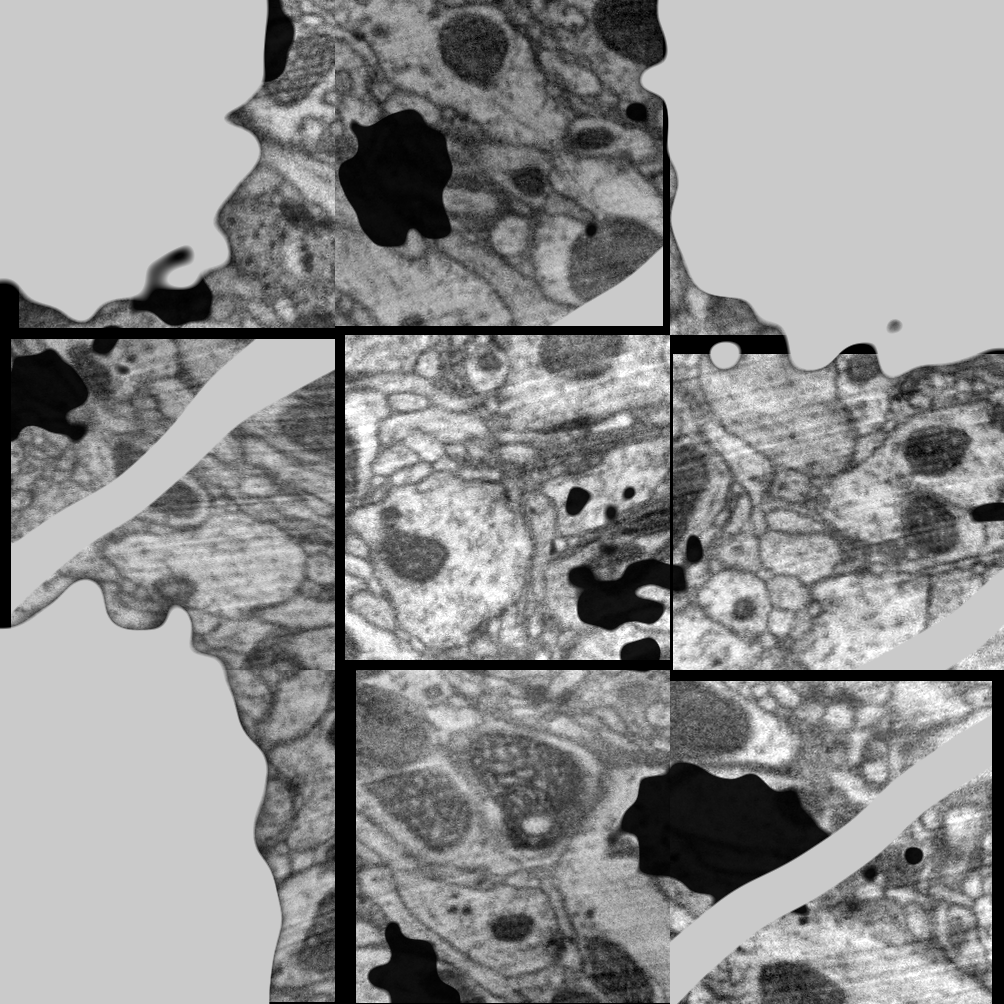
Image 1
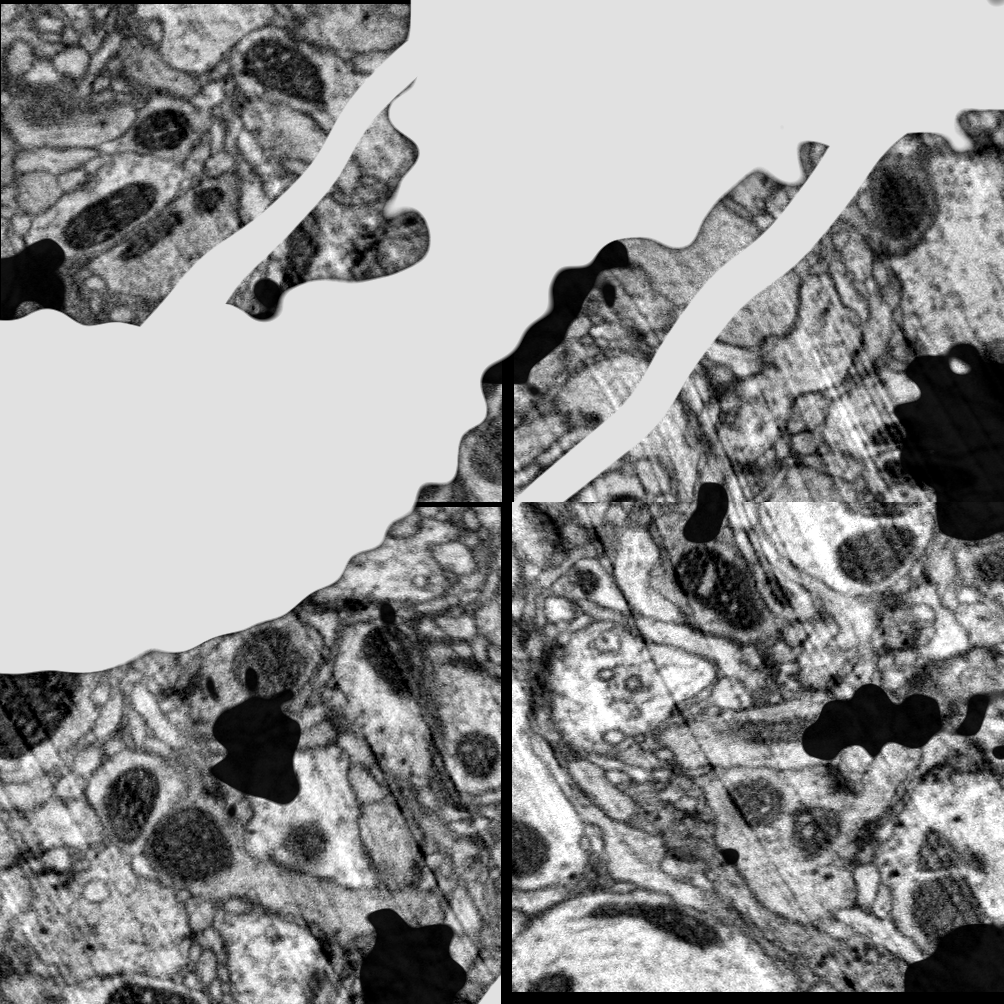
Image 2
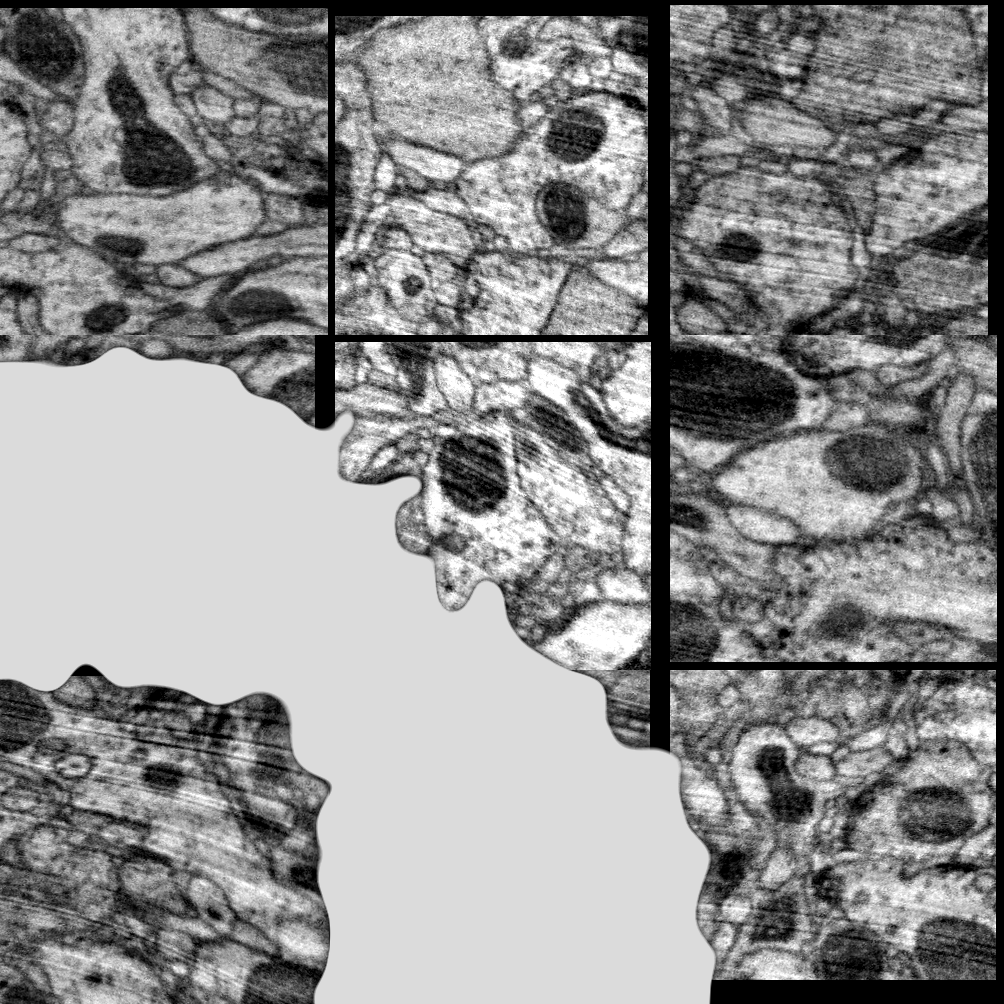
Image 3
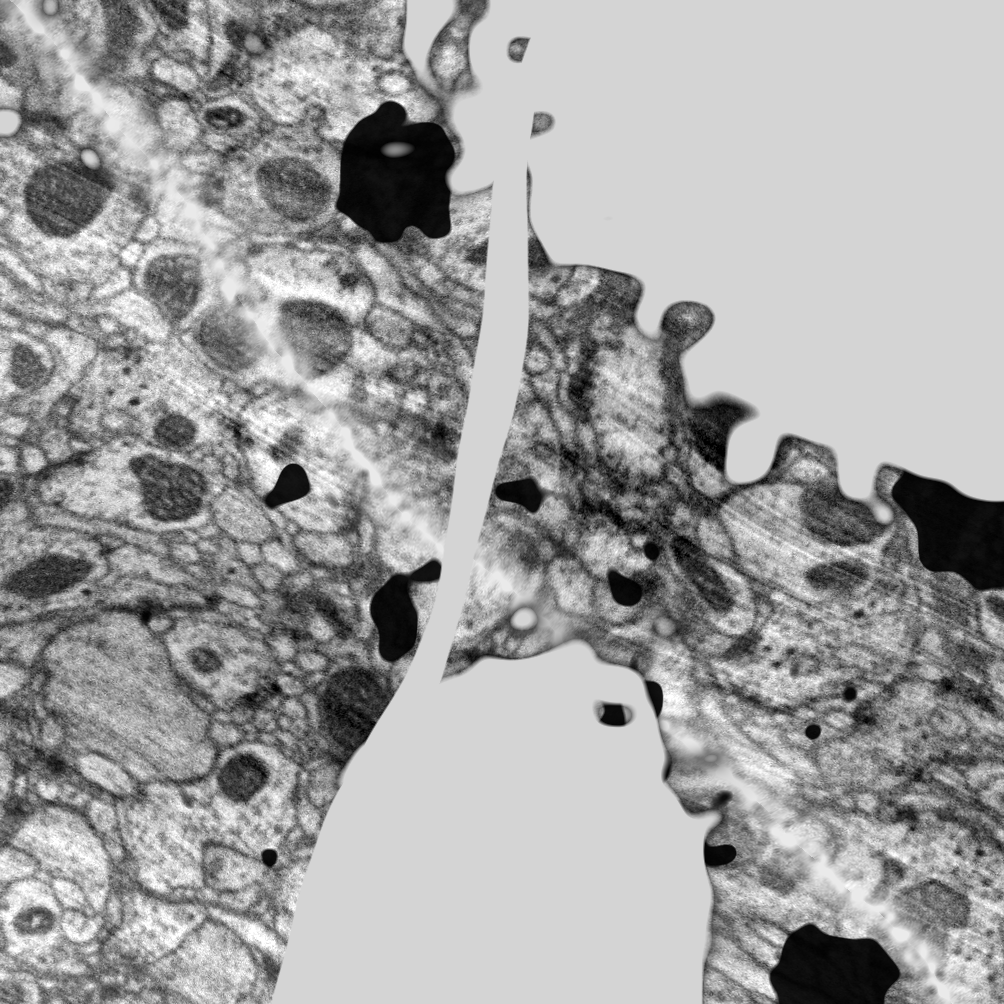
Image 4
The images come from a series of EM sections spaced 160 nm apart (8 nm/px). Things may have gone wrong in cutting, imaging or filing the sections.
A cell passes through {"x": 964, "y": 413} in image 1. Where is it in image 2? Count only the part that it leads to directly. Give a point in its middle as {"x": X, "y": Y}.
{"x": 820, "y": 352}

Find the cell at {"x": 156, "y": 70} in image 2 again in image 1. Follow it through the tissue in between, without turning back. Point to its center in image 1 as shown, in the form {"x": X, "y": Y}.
{"x": 578, "y": 359}

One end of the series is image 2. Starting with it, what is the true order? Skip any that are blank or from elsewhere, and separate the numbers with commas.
2, 4, 3, 1

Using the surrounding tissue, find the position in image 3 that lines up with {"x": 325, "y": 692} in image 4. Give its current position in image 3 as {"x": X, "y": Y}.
{"x": 627, "y": 24}

